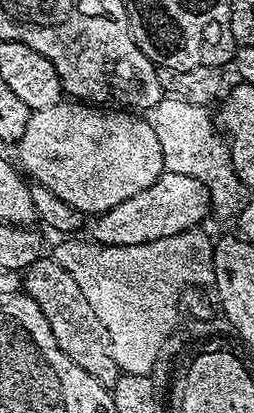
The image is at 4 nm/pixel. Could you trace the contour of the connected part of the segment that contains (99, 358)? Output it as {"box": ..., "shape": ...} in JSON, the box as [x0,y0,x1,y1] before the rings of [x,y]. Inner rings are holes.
{"box":[21,258,121,386],"shape":[[[41,258],[33,262],[22,273],[21,288],[26,295],[41,306],[41,314],[49,322],[53,330],[53,338],[61,346],[61,350],[81,370],[85,370],[97,382],[104,386],[113,386],[120,378],[121,369],[113,354],[113,342],[109,338],[109,330],[105,330],[105,322],[95,316],[93,306],[89,306],[89,298],[81,294],[81,286],[73,278],[73,274],[58,259]]]}

